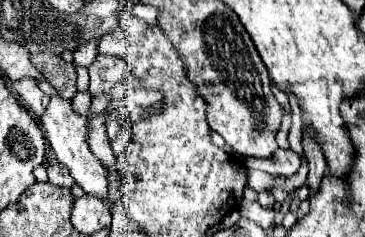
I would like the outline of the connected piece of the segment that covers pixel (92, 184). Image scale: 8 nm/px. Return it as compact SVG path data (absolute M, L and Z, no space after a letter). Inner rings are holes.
M52 96L48 108L46 108L46 114L40 118L42 122L42 128L46 132L46 138L58 158L60 164L64 164L72 178L76 180L76 184L86 192L86 194L92 194L96 198L100 198L106 206L110 206L110 198L108 198L108 170L106 166L90 152L88 148L88 142L86 142L86 134L88 134L88 120L90 116L78 116L74 114L72 110L72 104L70 100L64 100L60 96Z

